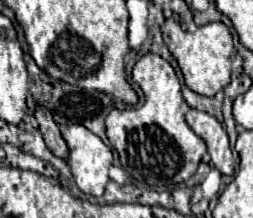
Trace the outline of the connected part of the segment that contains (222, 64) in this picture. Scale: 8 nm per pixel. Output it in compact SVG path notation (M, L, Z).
M176 17L166 19L162 26L162 36L168 50L176 58L186 86L202 96L214 96L218 90L226 88L230 84L232 74L232 54L234 54L234 42L230 30L222 22L210 22L200 26L196 32L182 30Z

